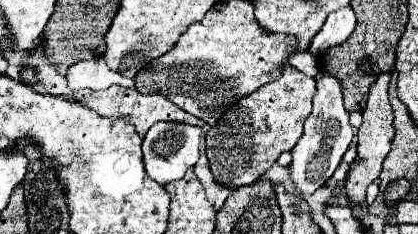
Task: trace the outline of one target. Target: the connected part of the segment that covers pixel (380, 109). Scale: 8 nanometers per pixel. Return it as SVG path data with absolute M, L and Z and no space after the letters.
M381 74L377 78L375 86L371 86L371 90L369 90L367 106L363 110L363 124L361 124L359 134L357 134L357 138L359 138L359 142L357 142L357 158L349 168L345 188L343 188L349 202L353 202L353 204L363 204L365 202L365 190L375 178L379 178L381 164L383 164L383 160L385 160L385 156L389 154L389 148L391 148L391 140L393 140L395 130L393 130L393 110L391 110L389 94L387 94L389 80L391 80L389 74Z

